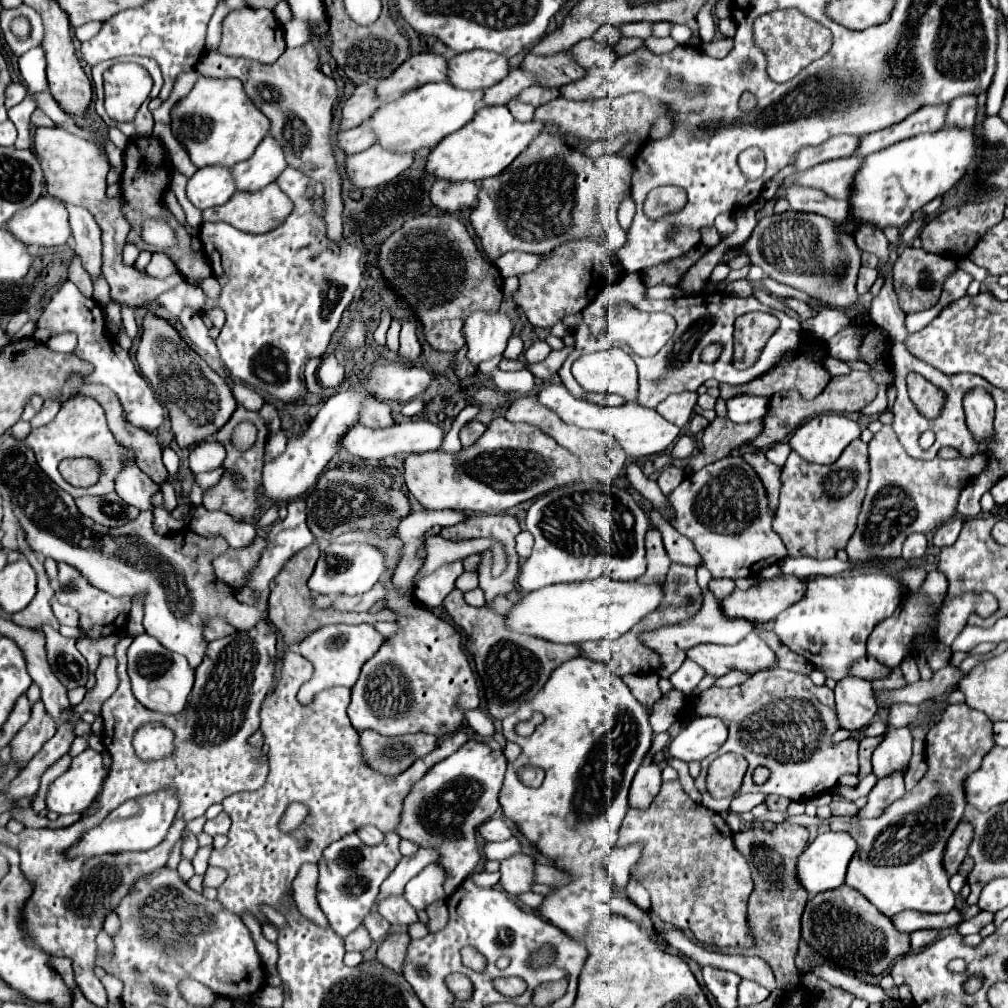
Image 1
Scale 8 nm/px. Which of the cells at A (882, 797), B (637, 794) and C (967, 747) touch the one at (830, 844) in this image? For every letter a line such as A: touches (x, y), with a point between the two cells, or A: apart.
A: apart
B: apart
C: touches (853, 855)

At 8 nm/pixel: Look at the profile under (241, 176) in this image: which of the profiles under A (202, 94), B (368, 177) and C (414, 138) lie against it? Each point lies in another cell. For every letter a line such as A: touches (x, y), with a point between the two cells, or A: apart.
A: touches (252, 154)
B: apart
C: apart

